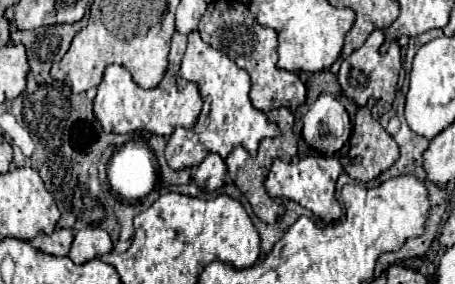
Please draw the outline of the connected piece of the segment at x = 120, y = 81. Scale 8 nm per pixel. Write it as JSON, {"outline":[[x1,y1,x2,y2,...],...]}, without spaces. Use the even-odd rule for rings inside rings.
{"outline":[[176,31,172,35,170,65,168,65,166,77,162,79,162,83,156,89,140,89,124,67,110,65,104,71,104,79,98,85,98,93,94,97,94,115,100,121,100,125,108,133,132,133,132,131,142,129,142,131,150,131,150,133,162,135,162,137,170,137,176,127,190,129,200,115,202,99,200,99,198,87,194,83,190,83,182,91,176,89,176,75,180,71,180,61,184,57,184,51,186,51,186,35]]}

